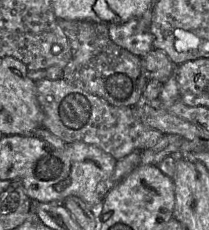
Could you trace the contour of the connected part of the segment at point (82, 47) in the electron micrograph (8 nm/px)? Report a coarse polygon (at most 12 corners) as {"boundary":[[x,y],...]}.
{"boundary":[[63,19],[64,80],[116,107],[143,101],[141,57],[108,26]]}

